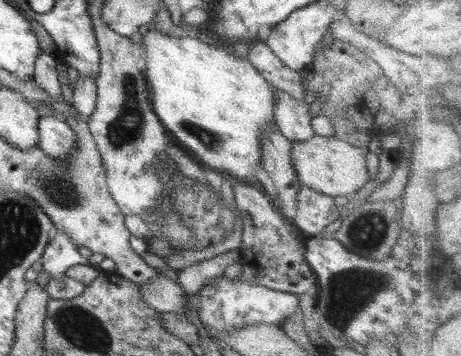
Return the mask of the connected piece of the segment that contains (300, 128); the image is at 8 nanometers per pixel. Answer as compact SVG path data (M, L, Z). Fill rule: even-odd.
M274 89L273 114L275 114L275 124L281 132L291 142L306 140L314 133L311 128L310 115L311 105L305 100L295 99L282 89Z

